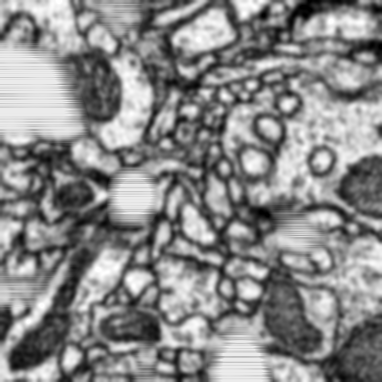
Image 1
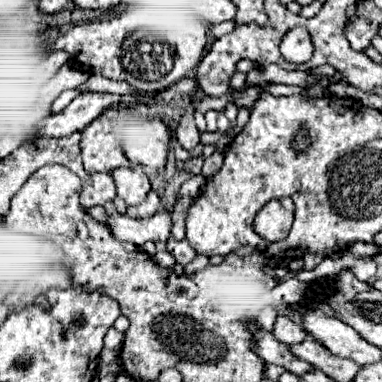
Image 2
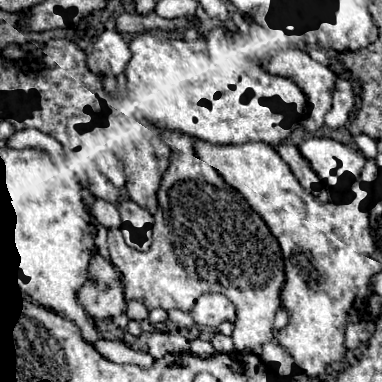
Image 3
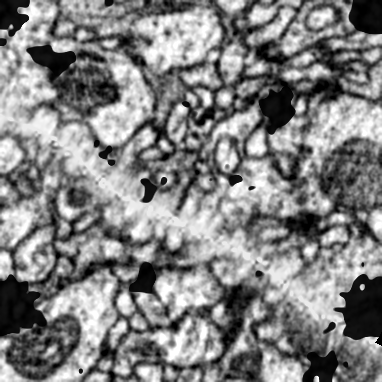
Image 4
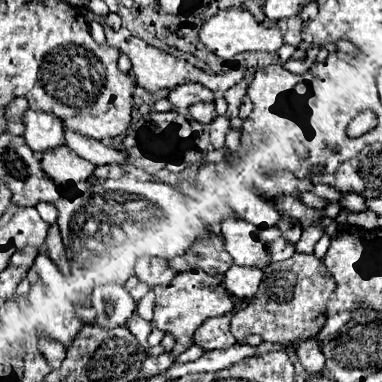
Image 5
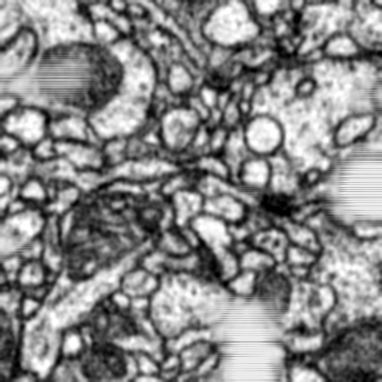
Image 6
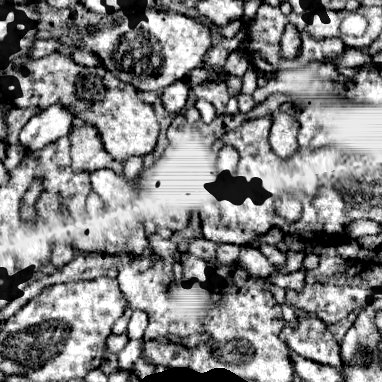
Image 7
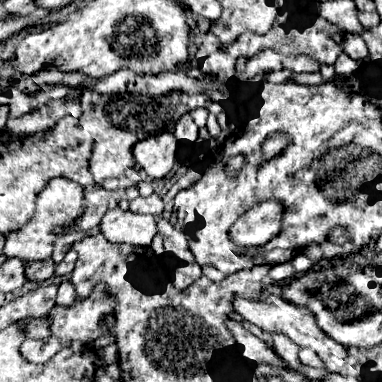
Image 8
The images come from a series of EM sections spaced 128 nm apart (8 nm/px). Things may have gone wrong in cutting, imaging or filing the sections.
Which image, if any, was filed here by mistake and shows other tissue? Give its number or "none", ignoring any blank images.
3

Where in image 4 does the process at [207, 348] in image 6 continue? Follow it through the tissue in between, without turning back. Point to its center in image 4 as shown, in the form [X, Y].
[189, 379]

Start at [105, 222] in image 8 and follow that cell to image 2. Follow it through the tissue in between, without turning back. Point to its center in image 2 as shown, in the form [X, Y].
[125, 229]

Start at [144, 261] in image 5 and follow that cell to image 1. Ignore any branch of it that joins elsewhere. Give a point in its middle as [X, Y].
[138, 278]

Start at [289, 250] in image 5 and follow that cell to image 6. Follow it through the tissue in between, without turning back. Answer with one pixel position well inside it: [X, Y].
[258, 261]

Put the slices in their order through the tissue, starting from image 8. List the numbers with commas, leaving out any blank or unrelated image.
8, 2, 7, 4, 1, 6, 5

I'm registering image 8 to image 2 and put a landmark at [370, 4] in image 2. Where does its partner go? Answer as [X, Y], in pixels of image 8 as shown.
[368, 0]

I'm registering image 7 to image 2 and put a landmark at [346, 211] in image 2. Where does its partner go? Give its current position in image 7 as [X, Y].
[352, 204]

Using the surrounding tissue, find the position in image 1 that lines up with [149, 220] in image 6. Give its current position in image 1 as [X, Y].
[158, 218]

